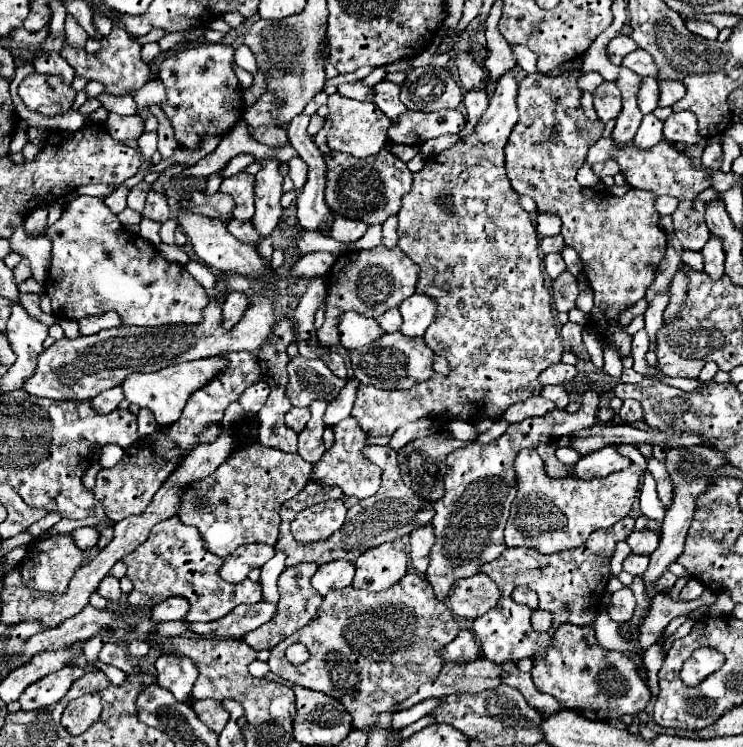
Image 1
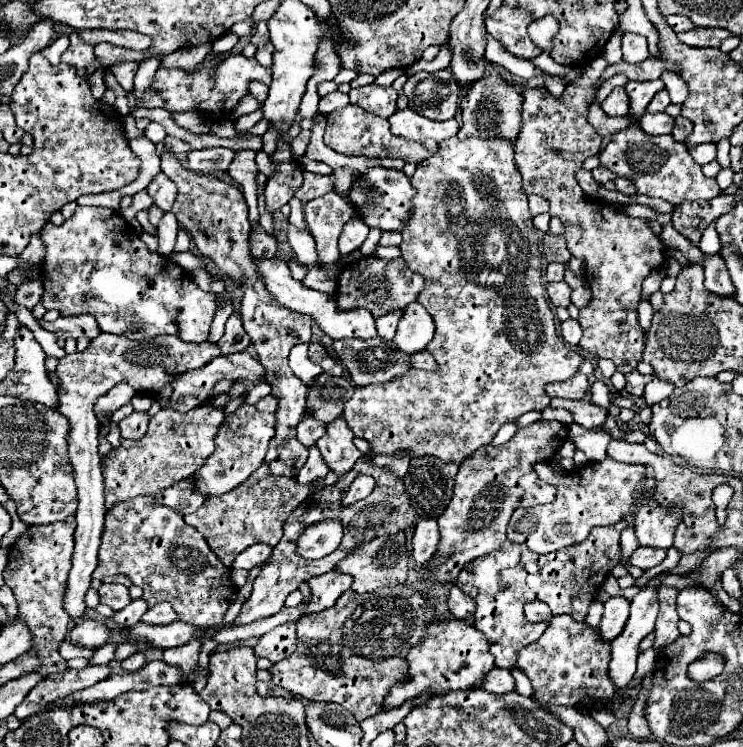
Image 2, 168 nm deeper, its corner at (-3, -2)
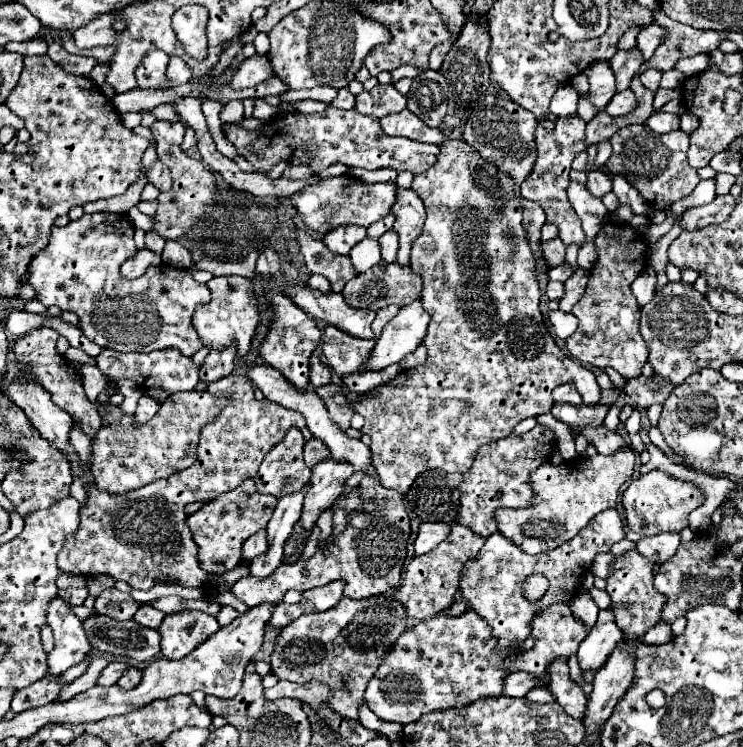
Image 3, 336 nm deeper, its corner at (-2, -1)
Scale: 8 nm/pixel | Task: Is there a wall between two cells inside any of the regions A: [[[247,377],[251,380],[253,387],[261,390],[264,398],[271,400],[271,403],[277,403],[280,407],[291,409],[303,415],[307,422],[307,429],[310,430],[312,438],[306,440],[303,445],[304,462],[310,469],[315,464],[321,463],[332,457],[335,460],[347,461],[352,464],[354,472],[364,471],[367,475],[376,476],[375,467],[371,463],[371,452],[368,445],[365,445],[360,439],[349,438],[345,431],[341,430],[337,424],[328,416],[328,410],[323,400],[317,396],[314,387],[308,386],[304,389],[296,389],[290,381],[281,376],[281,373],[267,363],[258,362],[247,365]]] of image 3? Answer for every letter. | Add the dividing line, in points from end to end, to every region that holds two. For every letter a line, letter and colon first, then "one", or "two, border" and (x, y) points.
A: two, border (312, 437), (315, 436), (322, 441), (330, 456)

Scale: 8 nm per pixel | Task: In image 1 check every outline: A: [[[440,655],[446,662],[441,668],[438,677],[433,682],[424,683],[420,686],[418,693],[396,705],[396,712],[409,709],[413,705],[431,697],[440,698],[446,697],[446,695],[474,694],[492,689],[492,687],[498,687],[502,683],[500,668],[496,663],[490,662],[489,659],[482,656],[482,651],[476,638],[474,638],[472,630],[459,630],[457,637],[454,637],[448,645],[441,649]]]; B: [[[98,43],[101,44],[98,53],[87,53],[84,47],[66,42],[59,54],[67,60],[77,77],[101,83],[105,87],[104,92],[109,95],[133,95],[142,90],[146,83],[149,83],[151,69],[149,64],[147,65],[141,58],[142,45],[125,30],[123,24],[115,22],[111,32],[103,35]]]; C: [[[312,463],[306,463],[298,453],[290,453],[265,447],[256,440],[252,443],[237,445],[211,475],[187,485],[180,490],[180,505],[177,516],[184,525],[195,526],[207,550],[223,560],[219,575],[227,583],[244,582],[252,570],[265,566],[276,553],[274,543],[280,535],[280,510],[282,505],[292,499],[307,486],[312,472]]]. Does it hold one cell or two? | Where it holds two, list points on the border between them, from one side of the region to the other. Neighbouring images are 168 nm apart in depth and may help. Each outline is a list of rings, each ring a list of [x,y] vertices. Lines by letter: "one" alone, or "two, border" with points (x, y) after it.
A: two, border (481, 656), (478, 655), (475, 658), (464, 661), (448, 660), (446, 662)
B: one
C: two, border (273, 546), (260, 542), (241, 544), (223, 560)

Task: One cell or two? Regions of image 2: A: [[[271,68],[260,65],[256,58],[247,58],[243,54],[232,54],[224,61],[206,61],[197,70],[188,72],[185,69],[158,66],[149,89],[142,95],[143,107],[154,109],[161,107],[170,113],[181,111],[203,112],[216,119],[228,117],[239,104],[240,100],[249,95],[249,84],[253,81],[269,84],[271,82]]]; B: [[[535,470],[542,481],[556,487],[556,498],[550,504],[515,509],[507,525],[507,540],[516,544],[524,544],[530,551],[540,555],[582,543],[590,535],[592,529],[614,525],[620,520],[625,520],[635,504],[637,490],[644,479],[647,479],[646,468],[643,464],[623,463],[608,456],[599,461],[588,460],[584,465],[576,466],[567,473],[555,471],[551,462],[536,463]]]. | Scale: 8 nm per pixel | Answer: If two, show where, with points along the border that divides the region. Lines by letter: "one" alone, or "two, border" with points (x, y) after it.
A: one
B: one

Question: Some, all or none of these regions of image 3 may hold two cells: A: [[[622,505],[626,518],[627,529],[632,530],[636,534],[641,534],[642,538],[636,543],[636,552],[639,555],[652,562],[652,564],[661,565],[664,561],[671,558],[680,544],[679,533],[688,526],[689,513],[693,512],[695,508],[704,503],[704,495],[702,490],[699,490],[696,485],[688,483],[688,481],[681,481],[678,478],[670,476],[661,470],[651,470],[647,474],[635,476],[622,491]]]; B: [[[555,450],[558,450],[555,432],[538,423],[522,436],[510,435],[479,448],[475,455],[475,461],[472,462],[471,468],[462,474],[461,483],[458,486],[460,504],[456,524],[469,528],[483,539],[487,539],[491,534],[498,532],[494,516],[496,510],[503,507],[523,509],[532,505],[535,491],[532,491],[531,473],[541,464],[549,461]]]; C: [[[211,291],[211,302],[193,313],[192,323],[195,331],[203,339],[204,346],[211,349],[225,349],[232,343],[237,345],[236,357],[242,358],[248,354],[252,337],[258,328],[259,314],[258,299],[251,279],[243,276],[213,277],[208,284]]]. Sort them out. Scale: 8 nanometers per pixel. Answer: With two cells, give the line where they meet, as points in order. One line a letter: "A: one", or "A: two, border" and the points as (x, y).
A: two, border (678, 533), (659, 532), (655, 535), (642, 537)
B: one
C: one

